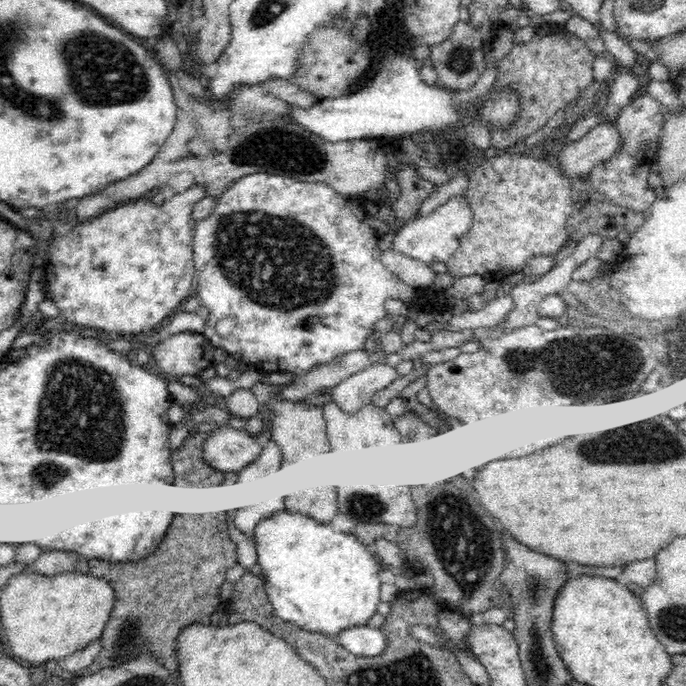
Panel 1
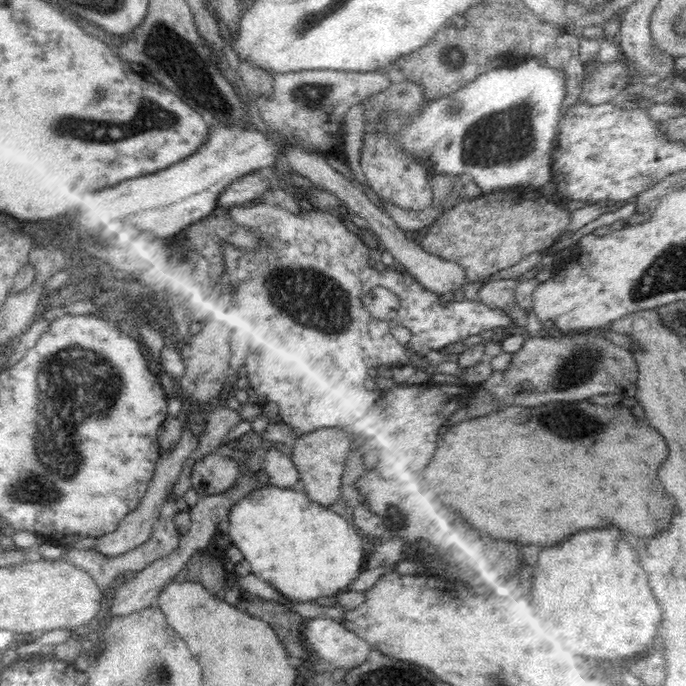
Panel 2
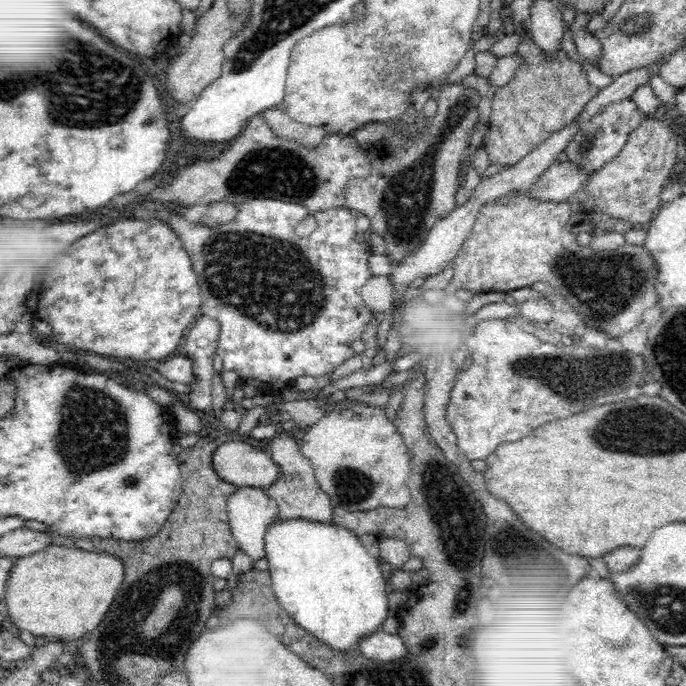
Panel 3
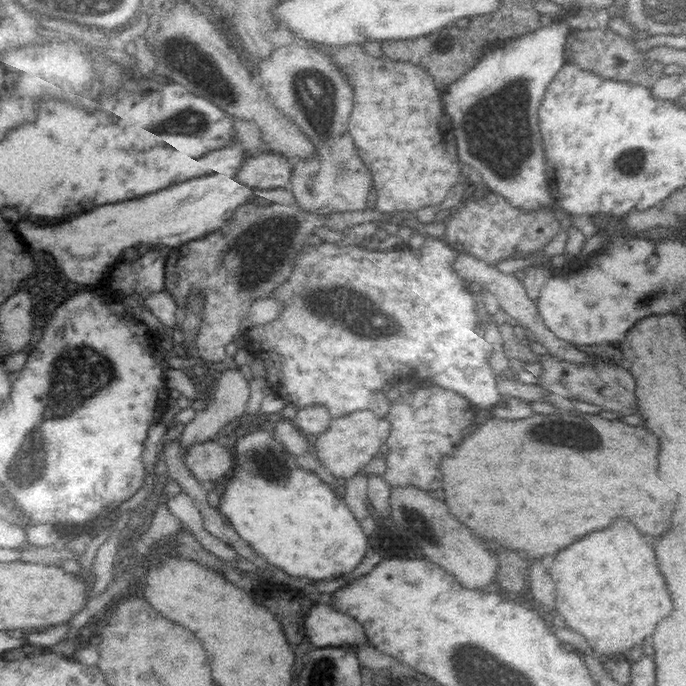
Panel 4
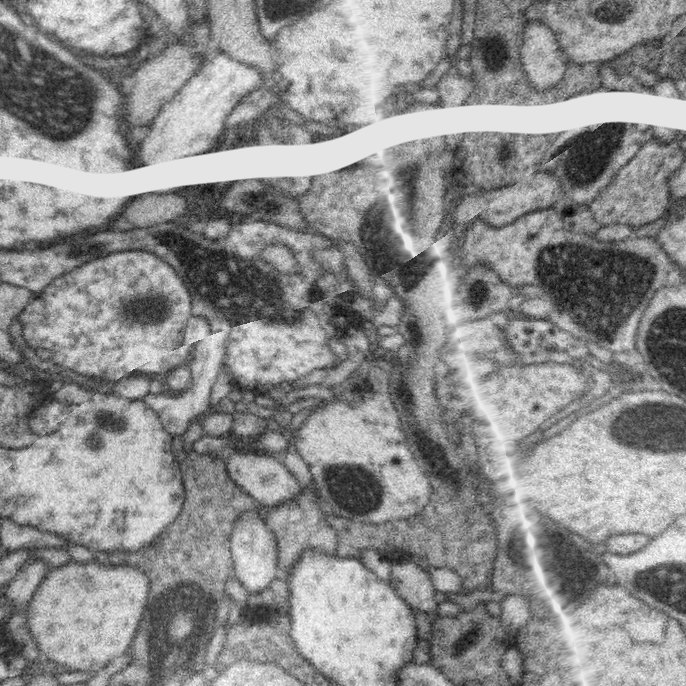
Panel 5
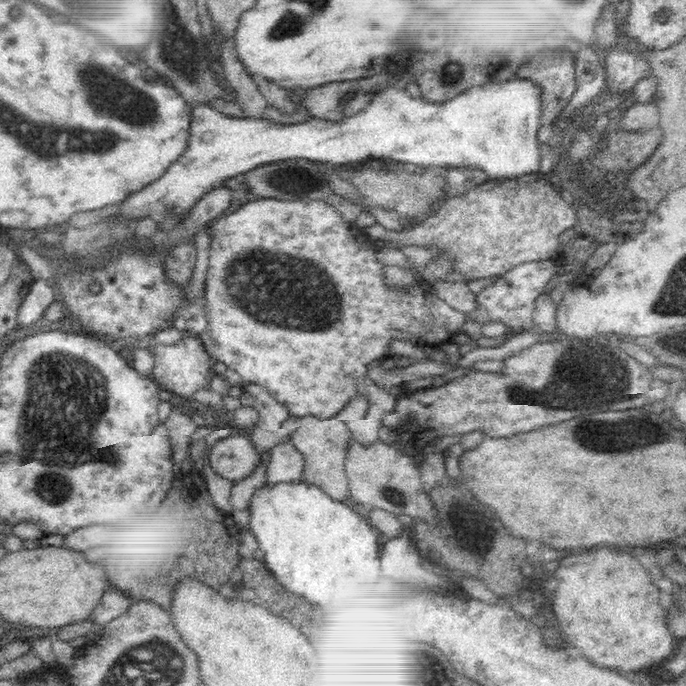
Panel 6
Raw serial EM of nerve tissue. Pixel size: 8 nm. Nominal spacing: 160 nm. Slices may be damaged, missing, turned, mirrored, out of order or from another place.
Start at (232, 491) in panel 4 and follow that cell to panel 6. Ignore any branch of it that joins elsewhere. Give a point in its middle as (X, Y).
(322, 551)

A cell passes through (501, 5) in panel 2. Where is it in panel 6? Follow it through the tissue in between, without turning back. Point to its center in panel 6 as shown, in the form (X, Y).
(472, 57)

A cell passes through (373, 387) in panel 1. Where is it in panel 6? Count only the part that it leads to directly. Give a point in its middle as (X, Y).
(364, 426)

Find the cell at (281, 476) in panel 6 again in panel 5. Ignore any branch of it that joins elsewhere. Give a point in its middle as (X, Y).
(255, 552)

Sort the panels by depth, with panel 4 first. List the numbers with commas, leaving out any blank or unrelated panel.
4, 2, 6, 1, 3, 5

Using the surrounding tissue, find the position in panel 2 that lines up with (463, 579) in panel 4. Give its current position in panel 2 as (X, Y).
(457, 578)

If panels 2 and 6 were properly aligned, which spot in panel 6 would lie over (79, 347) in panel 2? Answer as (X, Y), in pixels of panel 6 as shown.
(66, 345)

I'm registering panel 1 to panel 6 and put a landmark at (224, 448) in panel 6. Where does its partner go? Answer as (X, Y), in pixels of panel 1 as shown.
(213, 439)

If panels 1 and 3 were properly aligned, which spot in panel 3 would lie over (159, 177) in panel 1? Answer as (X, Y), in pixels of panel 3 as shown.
(163, 198)

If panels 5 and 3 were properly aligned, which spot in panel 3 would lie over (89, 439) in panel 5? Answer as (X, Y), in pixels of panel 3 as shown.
(76, 434)

